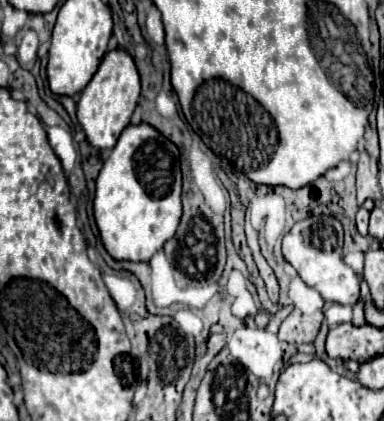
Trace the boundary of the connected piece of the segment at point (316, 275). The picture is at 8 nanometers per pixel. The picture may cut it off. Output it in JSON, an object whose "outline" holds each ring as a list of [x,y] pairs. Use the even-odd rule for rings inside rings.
{"outline":[[[310,216],[306,220],[296,222],[282,240],[282,254],[286,262],[290,262],[296,268],[298,276],[310,288],[316,288],[324,300],[352,306],[360,298],[360,280],[352,272],[352,268],[344,264],[342,248],[332,244],[332,242],[342,242],[338,224],[340,222],[334,216]]]}

